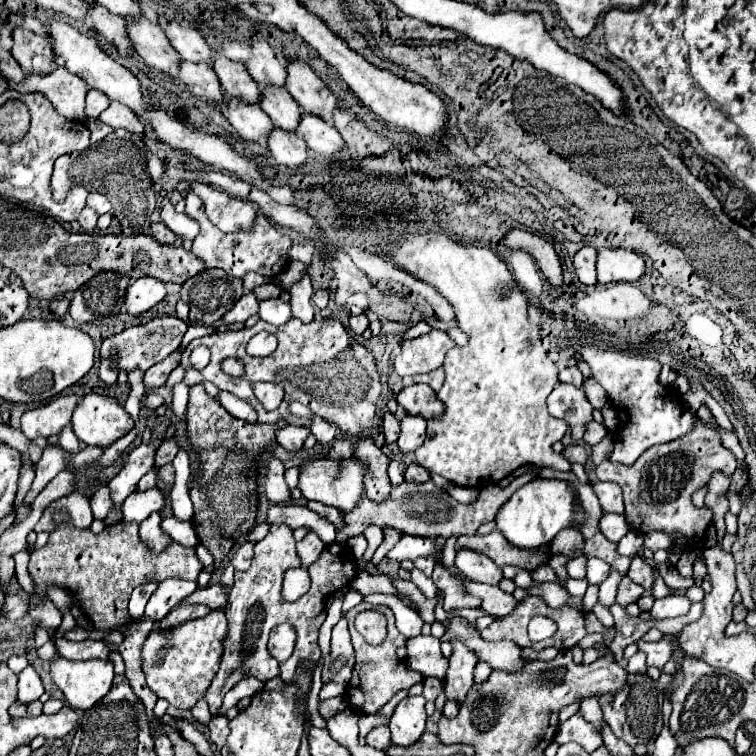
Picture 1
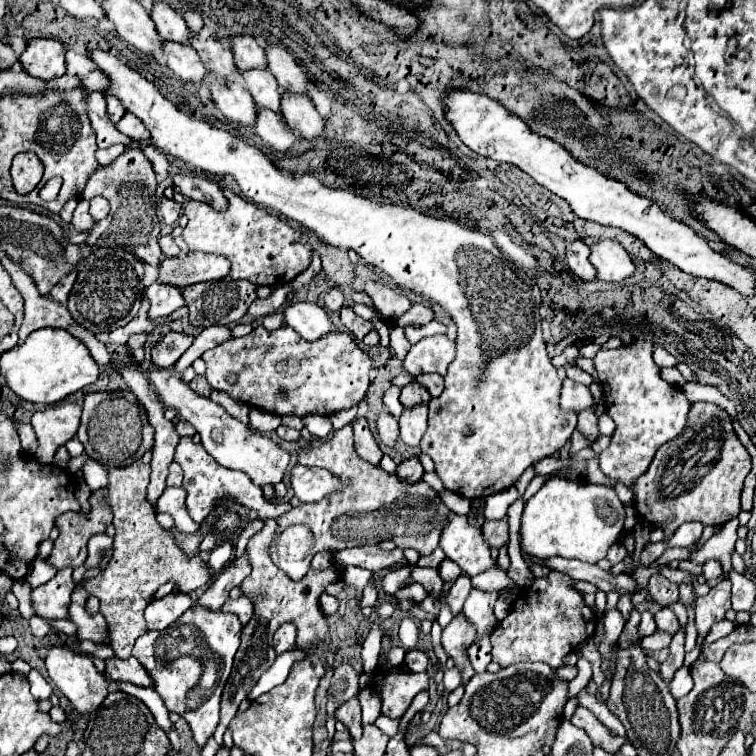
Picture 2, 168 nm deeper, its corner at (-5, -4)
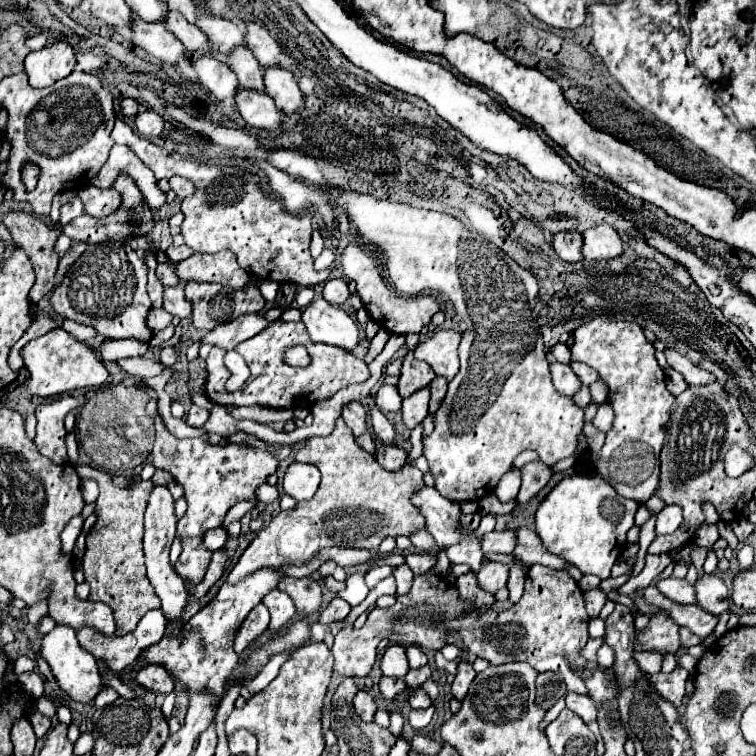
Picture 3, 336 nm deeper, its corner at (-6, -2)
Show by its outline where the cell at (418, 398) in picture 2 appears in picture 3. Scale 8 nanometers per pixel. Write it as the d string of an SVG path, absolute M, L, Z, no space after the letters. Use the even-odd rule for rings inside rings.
M409 352L403 360L401 378L399 378L399 384L397 384L401 398L409 398L415 390L421 390L421 388L429 386L433 378L435 378L435 374L433 374L431 366L415 360L413 352Z

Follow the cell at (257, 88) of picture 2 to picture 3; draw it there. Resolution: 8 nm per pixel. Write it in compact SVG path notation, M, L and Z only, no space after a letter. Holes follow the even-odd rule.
M239 46L239 50L235 50L229 56L229 68L237 74L239 84L247 90L257 90L257 92L265 92L265 84L263 84L263 66L257 62L257 58L253 56L253 52L245 46Z

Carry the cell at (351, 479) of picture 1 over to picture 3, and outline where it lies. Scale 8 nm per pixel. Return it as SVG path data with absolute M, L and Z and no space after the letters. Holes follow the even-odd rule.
M293 462L293 464L289 464L289 468L285 472L283 490L285 490L285 494L293 496L295 500L311 500L319 488L319 482L321 482L321 474L319 474L317 466Z

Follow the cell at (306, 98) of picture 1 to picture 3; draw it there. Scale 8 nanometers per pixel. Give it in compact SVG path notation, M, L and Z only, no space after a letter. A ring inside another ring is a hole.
M253 22L247 24L247 46L249 46L249 50L253 50L255 58L261 62L261 66L265 66L265 68L279 66L277 58L281 56L281 48L263 26L253 24Z

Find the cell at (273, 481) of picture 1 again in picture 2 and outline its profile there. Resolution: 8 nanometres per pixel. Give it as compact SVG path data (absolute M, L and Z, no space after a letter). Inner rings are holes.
M150 368L148 380L156 386L156 392L164 402L164 406L176 408L178 414L198 430L198 434L202 436L202 446L208 450L208 454L216 458L220 466L248 474L256 486L276 484L282 480L282 476L288 470L290 454L284 448L280 448L272 438L252 432L246 424L232 418L222 406L190 390L190 386L170 368Z

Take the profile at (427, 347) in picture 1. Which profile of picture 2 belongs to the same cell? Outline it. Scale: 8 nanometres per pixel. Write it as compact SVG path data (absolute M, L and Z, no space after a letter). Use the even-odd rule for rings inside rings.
M444 334L424 338L410 348L404 360L404 370L408 370L412 376L428 372L446 376L446 368L454 360L454 350L456 344L448 340Z

